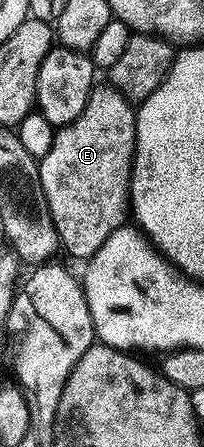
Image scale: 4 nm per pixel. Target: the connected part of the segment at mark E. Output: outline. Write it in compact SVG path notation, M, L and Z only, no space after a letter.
M98 83L84 103L84 111L72 119L72 123L61 126L48 147L48 155L38 161L40 187L48 203L48 211L58 236L58 244L74 257L89 259L112 235L112 231L123 228L128 221L130 197L130 169L134 165L134 144L138 114L135 106L111 83Z

